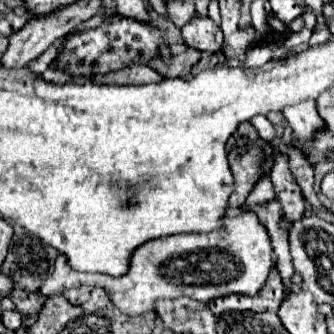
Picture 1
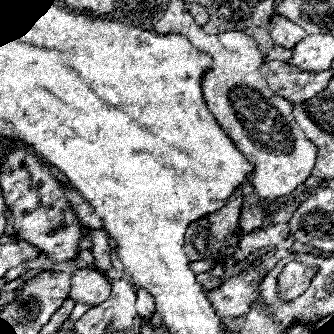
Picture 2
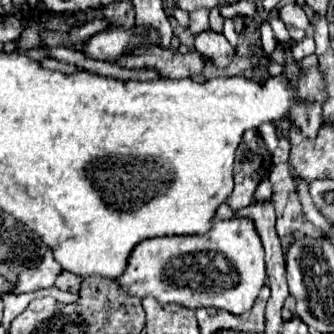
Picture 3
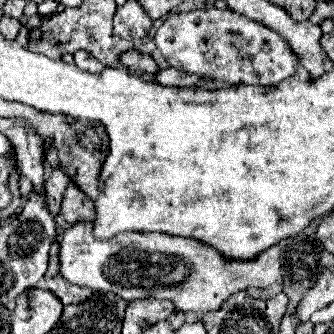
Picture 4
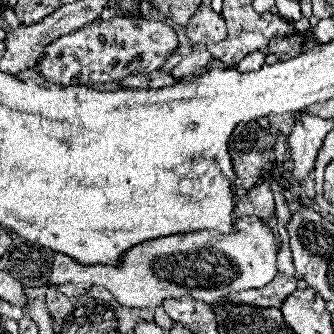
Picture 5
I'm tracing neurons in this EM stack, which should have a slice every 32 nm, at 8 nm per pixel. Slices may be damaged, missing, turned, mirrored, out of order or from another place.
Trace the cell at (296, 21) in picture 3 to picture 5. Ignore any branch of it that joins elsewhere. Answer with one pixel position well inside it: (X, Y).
(289, 10)

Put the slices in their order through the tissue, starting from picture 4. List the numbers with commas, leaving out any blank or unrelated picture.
4, 5, 2, 1, 3

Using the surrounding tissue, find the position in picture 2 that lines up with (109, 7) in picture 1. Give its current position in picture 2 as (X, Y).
(9, 233)

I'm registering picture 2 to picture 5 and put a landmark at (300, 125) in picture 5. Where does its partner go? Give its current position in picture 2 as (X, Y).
(226, 295)

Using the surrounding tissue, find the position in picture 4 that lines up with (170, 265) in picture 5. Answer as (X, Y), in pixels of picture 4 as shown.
(165, 266)

